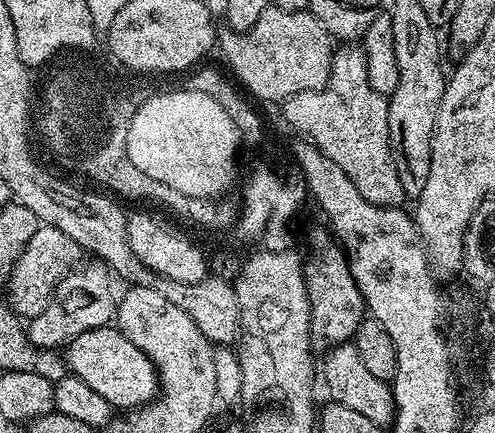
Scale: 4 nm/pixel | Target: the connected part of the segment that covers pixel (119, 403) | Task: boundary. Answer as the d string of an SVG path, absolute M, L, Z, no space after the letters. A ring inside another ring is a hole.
M117 326L93 328L80 334L64 348L64 359L69 375L80 378L80 382L92 386L110 403L111 409L133 410L149 404L159 391L158 373L154 364Z

